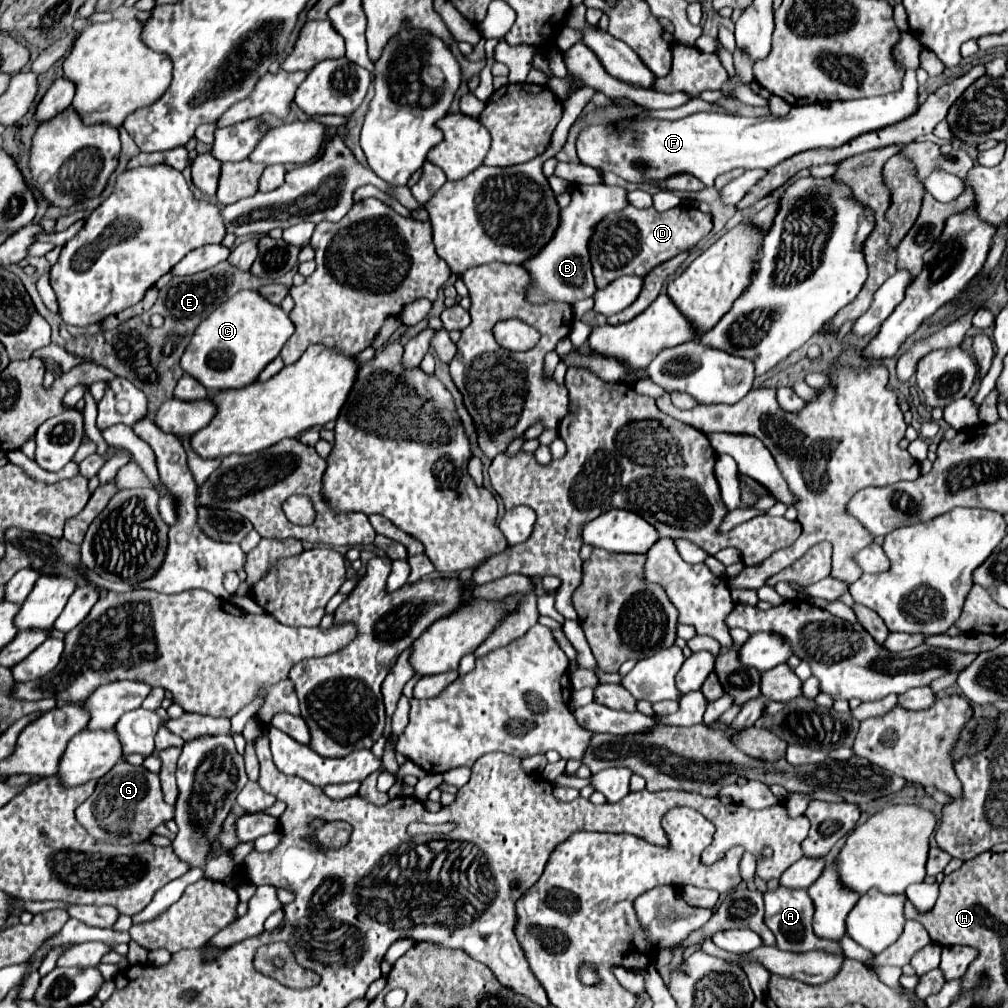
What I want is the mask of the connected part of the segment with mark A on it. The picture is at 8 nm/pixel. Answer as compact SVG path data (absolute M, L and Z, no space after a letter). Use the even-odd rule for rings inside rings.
M779 885L773 891L765 891L763 893L765 899L765 923L767 927L775 933L777 937L777 947L781 951L795 951L795 953L803 953L803 951L813 951L813 949L825 949L831 953L841 953L841 947L833 941L827 939L819 939L813 931L813 901L807 893L807 889L787 889L783 885Z

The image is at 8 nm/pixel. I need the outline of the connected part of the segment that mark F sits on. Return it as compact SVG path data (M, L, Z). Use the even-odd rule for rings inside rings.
M907 69L903 89L893 95L833 101L829 107L797 105L791 107L791 111L783 117L733 117L701 111L677 121L641 117L623 125L620 131L617 130L619 120L589 125L583 127L577 137L577 155L583 165L611 171L635 185L653 185L655 181L665 181L673 175L687 173L709 187L713 186L717 175L727 173L735 167L769 169L807 149L845 145L863 133L905 119L913 109L917 109L917 105L915 69ZM639 165L643 169L637 169Z

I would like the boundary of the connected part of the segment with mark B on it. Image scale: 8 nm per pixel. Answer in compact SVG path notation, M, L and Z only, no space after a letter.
M577 185L571 191L571 205L567 209L561 209L561 227L557 235L553 237L553 243L541 251L541 255L535 255L529 259L529 263L523 263L523 267L531 273L533 283L529 287L529 301L541 303L545 299L557 299L563 303L577 303L581 299L595 295L595 283L593 273L589 267L589 235L593 233L593 227L601 221L601 217L609 215L609 211L621 211L629 203L625 199L627 191L621 187L611 185Z

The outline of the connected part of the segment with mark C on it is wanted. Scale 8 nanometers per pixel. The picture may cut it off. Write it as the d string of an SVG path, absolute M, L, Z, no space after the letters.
M239 291L197 327L181 359L181 367L209 393L239 389L255 383L259 373L281 353L293 331L289 315L279 305L273 305L257 291Z

